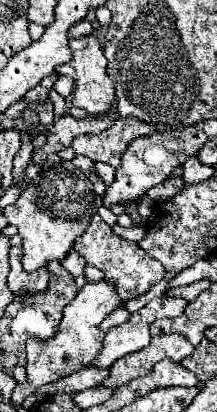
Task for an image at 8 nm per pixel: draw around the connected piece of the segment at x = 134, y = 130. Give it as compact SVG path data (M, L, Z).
M120 117L110 129L98 133L98 135L78 135L74 137L72 145L58 155L66 161L72 161L78 155L90 157L92 161L104 161L118 169L120 155L124 149L138 137L150 135L152 127L134 119L134 117Z

